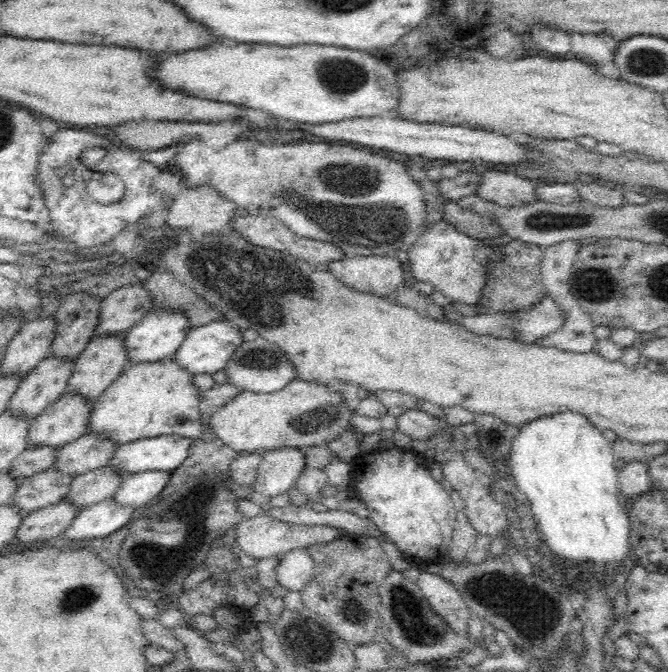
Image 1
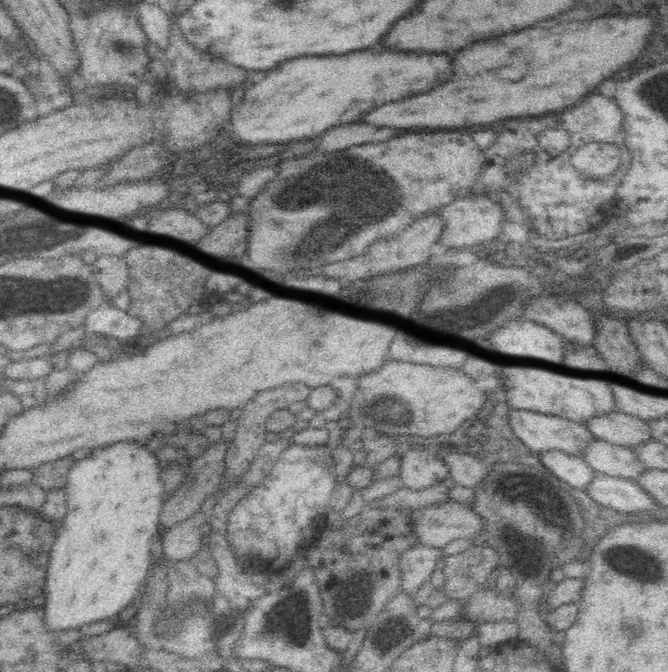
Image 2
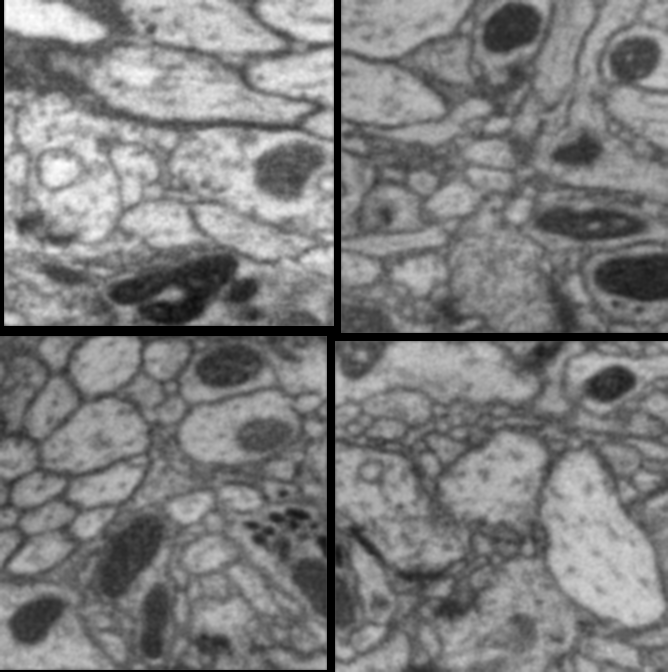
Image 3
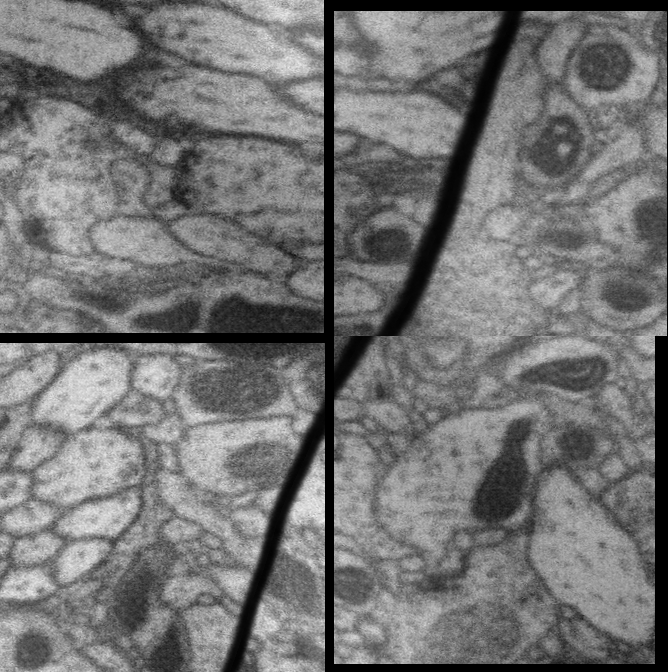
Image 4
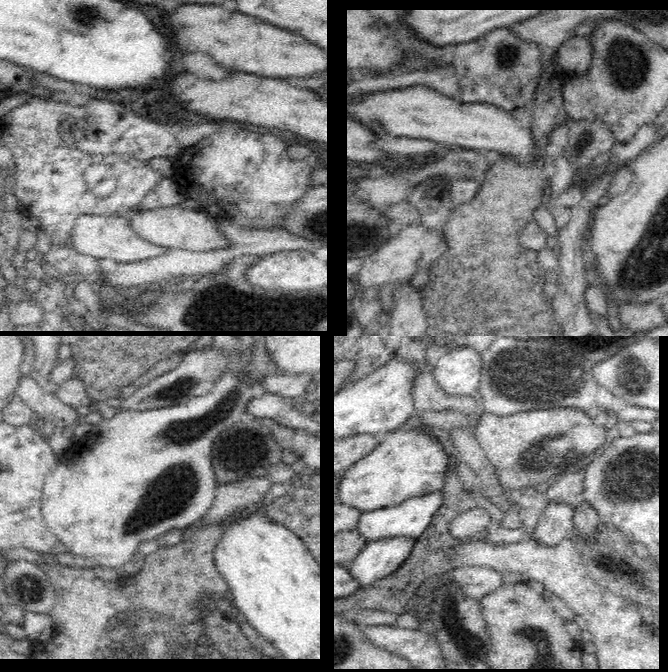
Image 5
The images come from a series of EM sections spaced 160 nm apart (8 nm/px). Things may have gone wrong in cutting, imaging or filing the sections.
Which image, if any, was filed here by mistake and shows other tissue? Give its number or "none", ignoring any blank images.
none

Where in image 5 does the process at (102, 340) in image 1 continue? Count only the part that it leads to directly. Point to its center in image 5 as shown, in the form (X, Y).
(341, 453)

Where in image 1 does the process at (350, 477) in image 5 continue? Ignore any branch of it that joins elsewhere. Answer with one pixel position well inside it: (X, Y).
(154, 399)

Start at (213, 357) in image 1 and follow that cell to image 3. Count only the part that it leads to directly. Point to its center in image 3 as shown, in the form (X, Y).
(163, 360)

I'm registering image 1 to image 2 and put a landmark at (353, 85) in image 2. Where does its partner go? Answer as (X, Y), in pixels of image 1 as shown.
(287, 84)

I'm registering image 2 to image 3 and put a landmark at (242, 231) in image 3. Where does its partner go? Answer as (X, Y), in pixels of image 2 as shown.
(414, 249)

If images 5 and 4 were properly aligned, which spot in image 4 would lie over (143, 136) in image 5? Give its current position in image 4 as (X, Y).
(149, 141)

